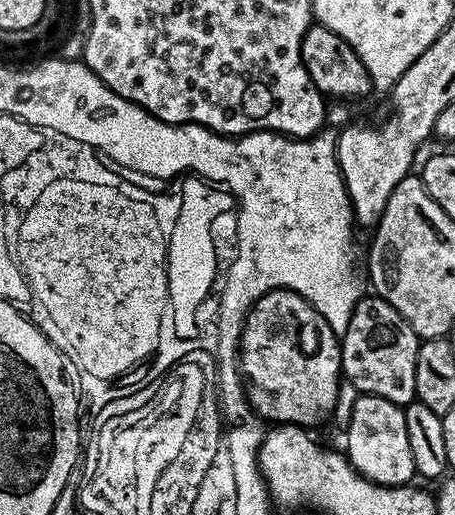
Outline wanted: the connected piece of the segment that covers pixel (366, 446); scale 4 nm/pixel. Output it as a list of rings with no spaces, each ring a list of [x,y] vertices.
[[[357,394],[348,419],[346,454],[352,468],[362,477],[383,487],[402,487],[413,482],[416,475],[414,457],[410,457],[410,437],[406,437],[404,407],[377,395]]]

